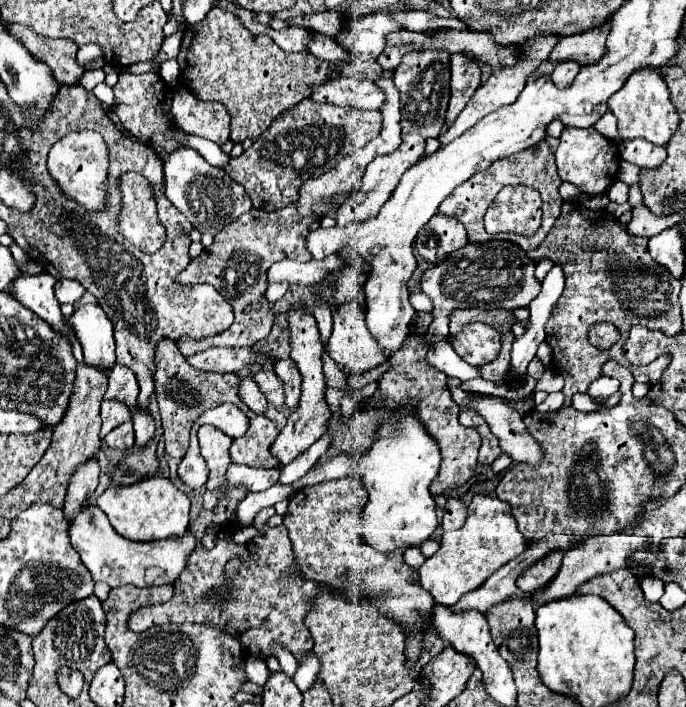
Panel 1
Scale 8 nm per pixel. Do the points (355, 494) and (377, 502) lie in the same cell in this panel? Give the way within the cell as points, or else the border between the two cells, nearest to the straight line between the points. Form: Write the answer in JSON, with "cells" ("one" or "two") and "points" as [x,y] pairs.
{"cells":"two","points":[[317,484],[351,476],[358,477],[359,481],[362,481],[368,493],[368,501],[361,521],[361,535],[365,540]]}

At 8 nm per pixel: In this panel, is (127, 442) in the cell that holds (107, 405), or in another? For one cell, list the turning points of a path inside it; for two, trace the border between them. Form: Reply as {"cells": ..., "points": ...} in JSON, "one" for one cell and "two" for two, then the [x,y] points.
{"cells":"two","points":[[103,439],[106,437],[106,434],[109,434],[112,430],[114,430],[114,428],[121,426],[122,424],[124,424],[124,422],[132,421]]}

